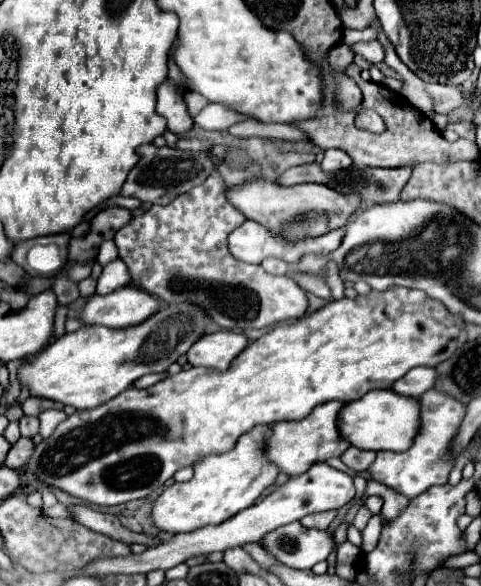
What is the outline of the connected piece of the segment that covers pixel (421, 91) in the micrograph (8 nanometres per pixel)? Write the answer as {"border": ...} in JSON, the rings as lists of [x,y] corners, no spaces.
{"border":[[[377,19],[371,23],[371,27],[375,27],[377,31],[379,31],[379,41],[383,41],[383,47],[387,49],[387,59],[385,59],[385,63],[403,79],[403,87],[401,87],[401,93],[407,97],[407,101],[415,107],[415,109],[419,109],[421,113],[431,113],[433,109],[435,109],[435,99],[427,93],[427,89],[425,89],[425,83],[415,75],[415,73],[411,73],[403,63],[401,63],[401,59],[397,57],[397,53],[395,53],[395,49],[393,49],[393,45],[389,45],[389,41],[387,41],[387,37],[383,35],[383,31],[379,29],[379,23],[377,23]]]}

